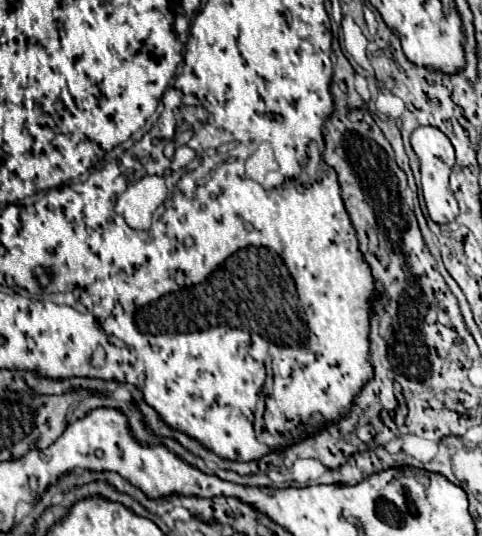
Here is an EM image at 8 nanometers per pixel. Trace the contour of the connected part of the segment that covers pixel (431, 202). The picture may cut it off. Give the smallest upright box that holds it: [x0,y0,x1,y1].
[410,126,460,225]

